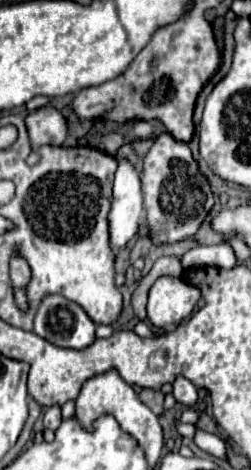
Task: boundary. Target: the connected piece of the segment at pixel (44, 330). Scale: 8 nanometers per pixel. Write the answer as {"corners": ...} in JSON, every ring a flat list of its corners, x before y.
{"corners":[[48,295,34,319,34,333,64,349,86,349,96,341,96,323,74,301]]}

